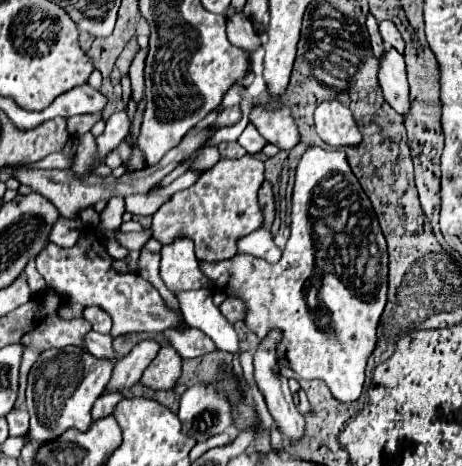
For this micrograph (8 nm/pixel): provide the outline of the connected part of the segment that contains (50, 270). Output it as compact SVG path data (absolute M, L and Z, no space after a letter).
M48 244L36 256L36 270L42 274L46 284L56 292L64 294L68 302L82 306L100 306L112 318L110 335L113 338L128 332L162 332L166 328L180 326L180 316L170 312L160 298L158 290L132 272L118 272L114 268L116 258L112 258L102 244L102 252L90 252L80 244L72 248L62 248L58 244Z

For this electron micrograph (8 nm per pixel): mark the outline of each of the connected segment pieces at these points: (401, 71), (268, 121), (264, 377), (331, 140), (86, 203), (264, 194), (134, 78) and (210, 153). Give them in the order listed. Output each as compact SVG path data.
M388 48L380 58L378 66L378 82L384 92L386 102L400 114L408 112L408 82L406 82L406 68L404 56L394 48Z
M252 108L249 114L251 123L258 128L258 132L278 148L294 148L300 140L300 134L296 130L296 124L290 116L288 108L282 108L278 112L268 112L262 108Z
M276 328L276 330L270 330L266 334L266 338L260 342L258 350L254 352L254 380L260 388L260 392L264 394L268 410L274 416L274 422L280 428L280 432L292 440L298 440L304 432L304 416L298 412L298 408L292 402L292 392L288 390L288 380L280 374L280 364L278 364L278 356L276 356L276 348L278 348L280 340L282 340L282 332Z
M326 100L316 108L316 132L328 146L356 146L360 132L346 106L338 100Z
M198 128L198 130L190 132L190 134L186 134L184 140L182 140L176 148L172 148L172 150L160 160L158 166L142 168L140 174L124 174L124 176L120 176L120 178L114 178L112 174L106 176L106 178L100 178L100 176L96 176L96 174L88 174L88 176L78 178L78 176L74 176L74 174L70 174L70 172L66 172L66 170L18 168L18 170L14 172L14 178L18 178L20 184L30 186L34 192L38 192L38 194L42 194L44 198L48 198L48 200L58 208L58 212L62 214L62 218L66 218L66 220L78 220L78 218L80 218L80 210L86 210L86 208L94 206L94 204L100 202L100 200L106 200L106 202L108 202L112 196L122 196L122 198L126 198L126 196L132 196L132 194L144 194L144 192L148 192L148 186L158 184L158 182L160 182L166 174L170 174L182 160L186 160L194 150L198 150L198 146L202 146L208 136L210 136L210 130L204 130L204 128Z
M268 182L262 184L262 188L258 192L258 202L260 202L260 208L262 208L262 216L264 216L262 226L266 228L274 220L274 196L272 196L272 186Z
M140 49L138 54L135 56L129 70L129 76L132 88L132 97L134 101L138 104L143 98L144 91L144 68L145 59L147 53L144 49Z
M206 148L206 150L196 158L196 170L204 172L204 170L208 170L210 166L214 166L218 160L220 160L218 148Z

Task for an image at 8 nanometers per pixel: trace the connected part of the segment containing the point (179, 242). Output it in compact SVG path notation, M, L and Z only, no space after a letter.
M186 236L176 238L170 244L164 244L160 256L160 278L174 296L188 290L210 288L208 278L204 278L204 274L198 268L194 242Z

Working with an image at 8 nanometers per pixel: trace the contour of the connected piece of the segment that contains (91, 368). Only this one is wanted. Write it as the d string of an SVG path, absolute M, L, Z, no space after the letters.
M80 346L50 348L40 352L38 360L30 368L26 388L26 408L30 412L30 438L46 442L56 434L78 428L86 430L92 422L90 408L94 400L104 392L118 358L96 358Z

